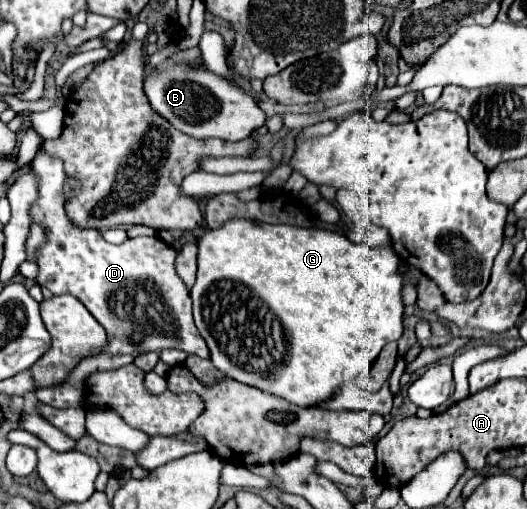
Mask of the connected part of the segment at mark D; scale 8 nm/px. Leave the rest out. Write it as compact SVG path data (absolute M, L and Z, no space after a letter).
M46 139L32 161L40 175L40 197L30 215L48 229L48 243L38 251L38 283L54 295L74 295L106 329L108 341L100 353L108 355L142 355L162 349L182 349L186 353L210 359L210 351L192 319L190 291L174 269L176 251L158 237L126 239L120 245L106 243L100 231L74 227L64 213L64 161L44 151Z

